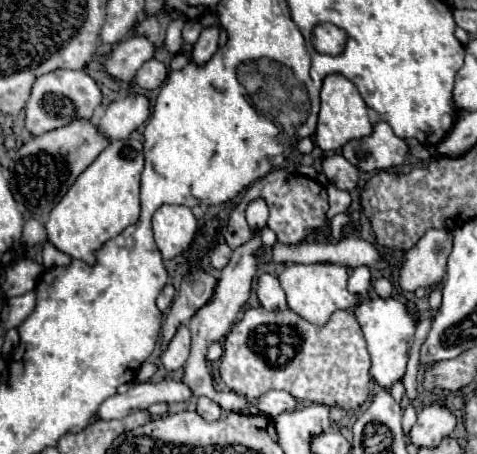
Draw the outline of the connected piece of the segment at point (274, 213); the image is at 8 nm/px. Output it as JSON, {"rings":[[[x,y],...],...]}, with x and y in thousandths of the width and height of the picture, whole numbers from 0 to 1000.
{"rings":[[[574,372],[516,416],[507,443],[482,469],[478,496],[503,496],[503,509],[524,509],[512,474],[516,456],[532,443],[532,434],[549,434],[562,447],[566,460],[562,500],[583,518],[583,526],[621,526],[621,535],[629,535],[633,526],[646,526],[658,513],[658,504],[671,504],[683,491],[683,460],[688,460],[683,412],[675,412],[650,390],[612,385],[595,372]]]}

